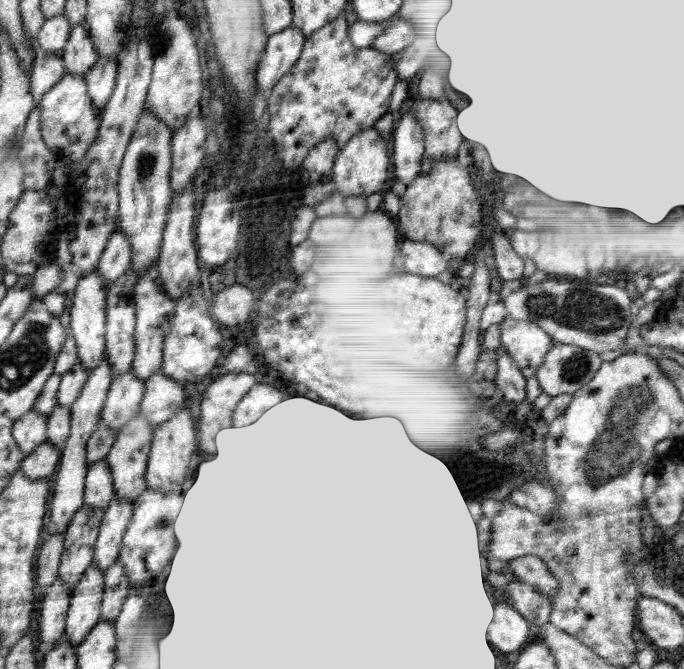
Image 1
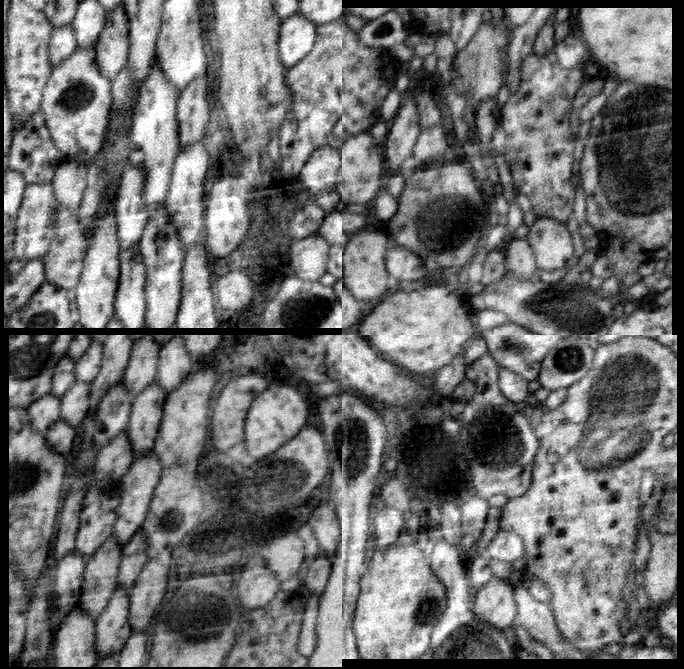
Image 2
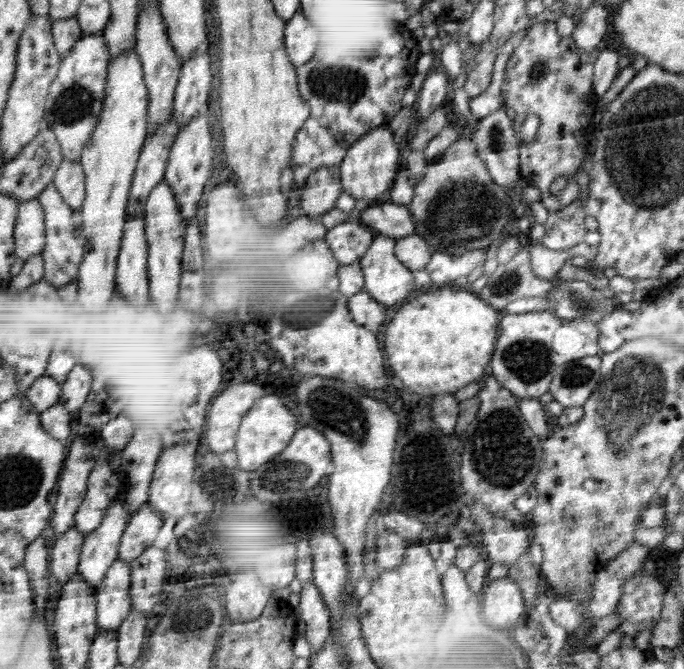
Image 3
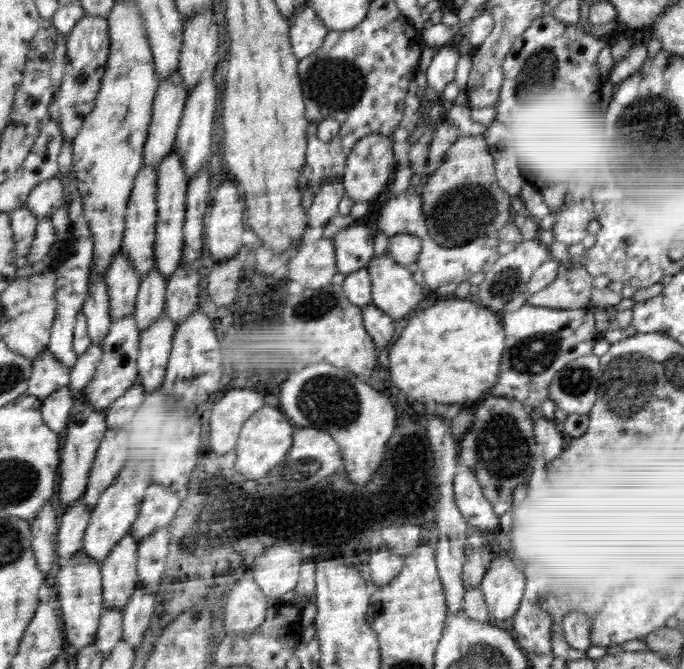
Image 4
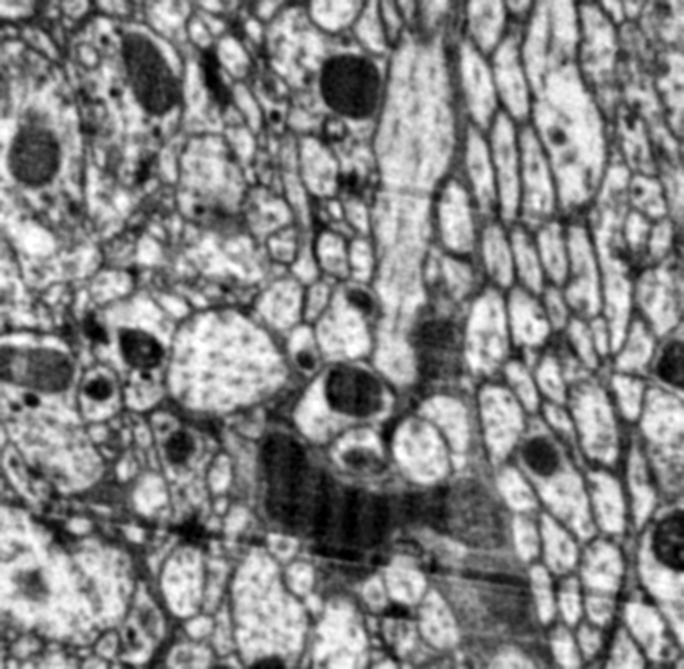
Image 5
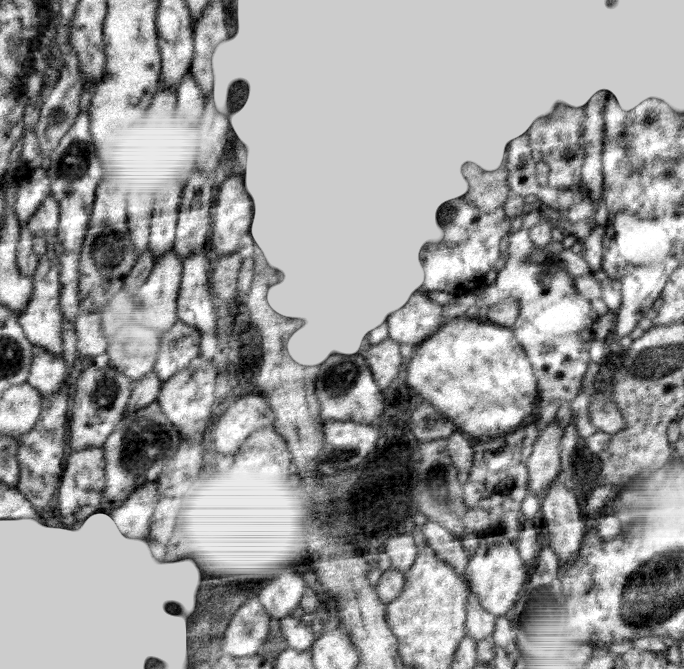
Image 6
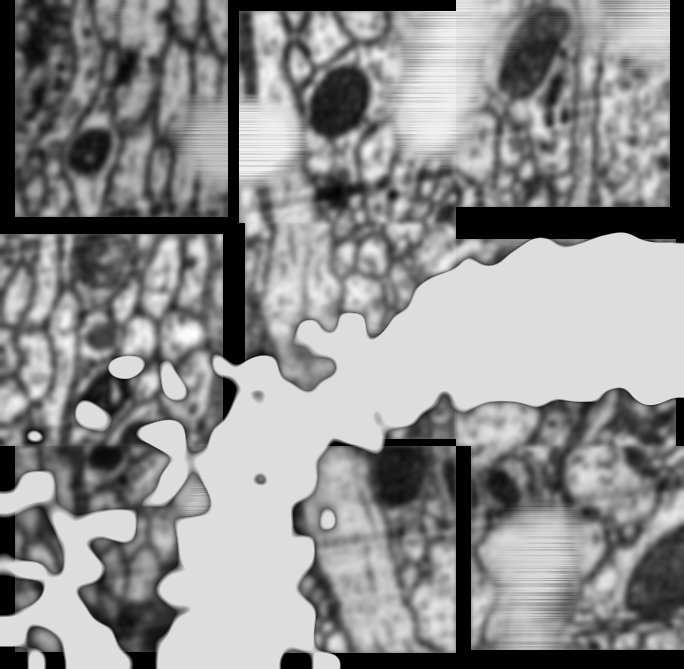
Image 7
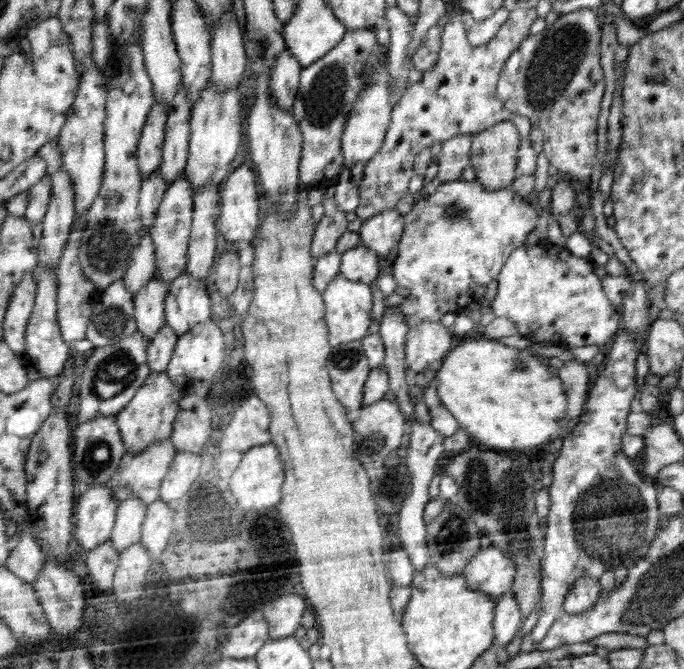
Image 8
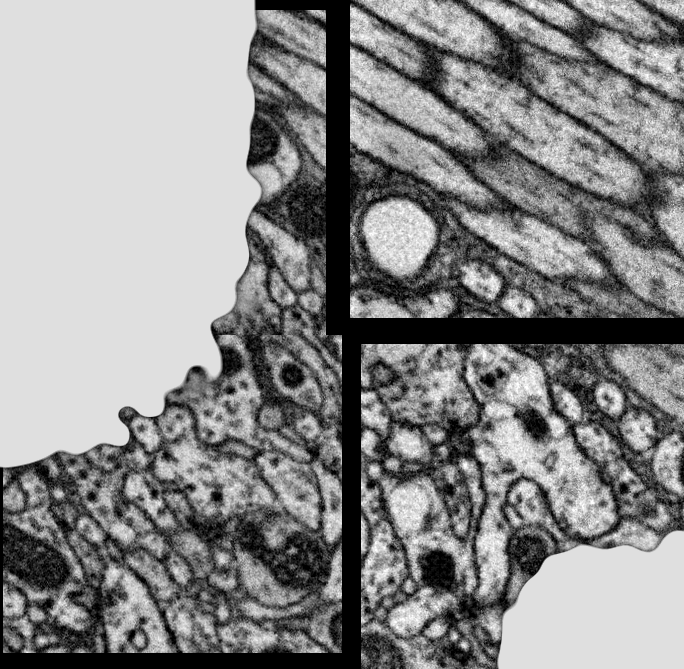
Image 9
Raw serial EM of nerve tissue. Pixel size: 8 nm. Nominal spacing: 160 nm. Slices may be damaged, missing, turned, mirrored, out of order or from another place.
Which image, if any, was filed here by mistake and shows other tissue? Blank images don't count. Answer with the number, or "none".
9

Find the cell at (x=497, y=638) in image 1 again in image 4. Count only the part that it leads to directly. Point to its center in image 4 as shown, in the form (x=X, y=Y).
(x=503, y=585)

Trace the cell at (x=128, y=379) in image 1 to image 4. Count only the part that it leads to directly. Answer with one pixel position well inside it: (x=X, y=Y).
(x=152, y=297)

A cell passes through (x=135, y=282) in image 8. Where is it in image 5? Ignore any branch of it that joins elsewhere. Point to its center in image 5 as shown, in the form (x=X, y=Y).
(x=580, y=335)

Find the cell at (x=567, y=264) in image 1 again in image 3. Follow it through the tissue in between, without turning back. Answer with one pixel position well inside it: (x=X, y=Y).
(x=564, y=230)

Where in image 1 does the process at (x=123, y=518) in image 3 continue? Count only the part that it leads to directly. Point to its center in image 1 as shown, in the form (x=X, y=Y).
(x=85, y=612)

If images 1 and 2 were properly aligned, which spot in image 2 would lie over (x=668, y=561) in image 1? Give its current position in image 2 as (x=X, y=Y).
(x=661, y=550)

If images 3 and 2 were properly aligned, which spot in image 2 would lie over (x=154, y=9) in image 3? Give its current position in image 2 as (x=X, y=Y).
(x=157, y=2)

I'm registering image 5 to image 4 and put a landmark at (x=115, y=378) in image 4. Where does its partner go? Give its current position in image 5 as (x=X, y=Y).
(x=568, y=378)

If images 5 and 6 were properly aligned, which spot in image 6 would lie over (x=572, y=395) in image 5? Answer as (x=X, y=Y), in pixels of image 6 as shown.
(x=111, y=395)

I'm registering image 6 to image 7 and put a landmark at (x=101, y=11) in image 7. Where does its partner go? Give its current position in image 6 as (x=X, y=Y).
(x=86, y=17)

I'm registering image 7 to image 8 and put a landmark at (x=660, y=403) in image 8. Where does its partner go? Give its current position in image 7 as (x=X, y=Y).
(x=652, y=419)

